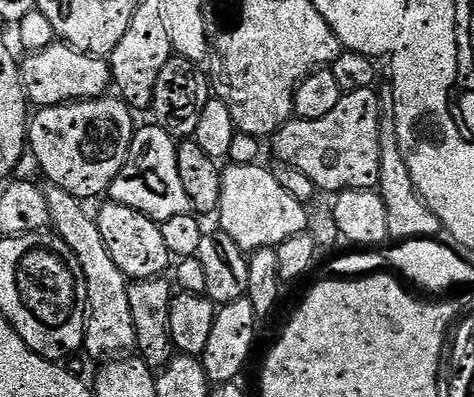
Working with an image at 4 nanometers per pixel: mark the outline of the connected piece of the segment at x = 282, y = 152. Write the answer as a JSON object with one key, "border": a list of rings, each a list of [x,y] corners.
{"border":[[[375,89],[350,90],[338,100],[338,108],[318,120],[293,117],[271,135],[272,150],[284,164],[294,164],[298,172],[306,172],[314,180],[317,191],[370,190],[379,187],[379,118],[382,111]]]}

